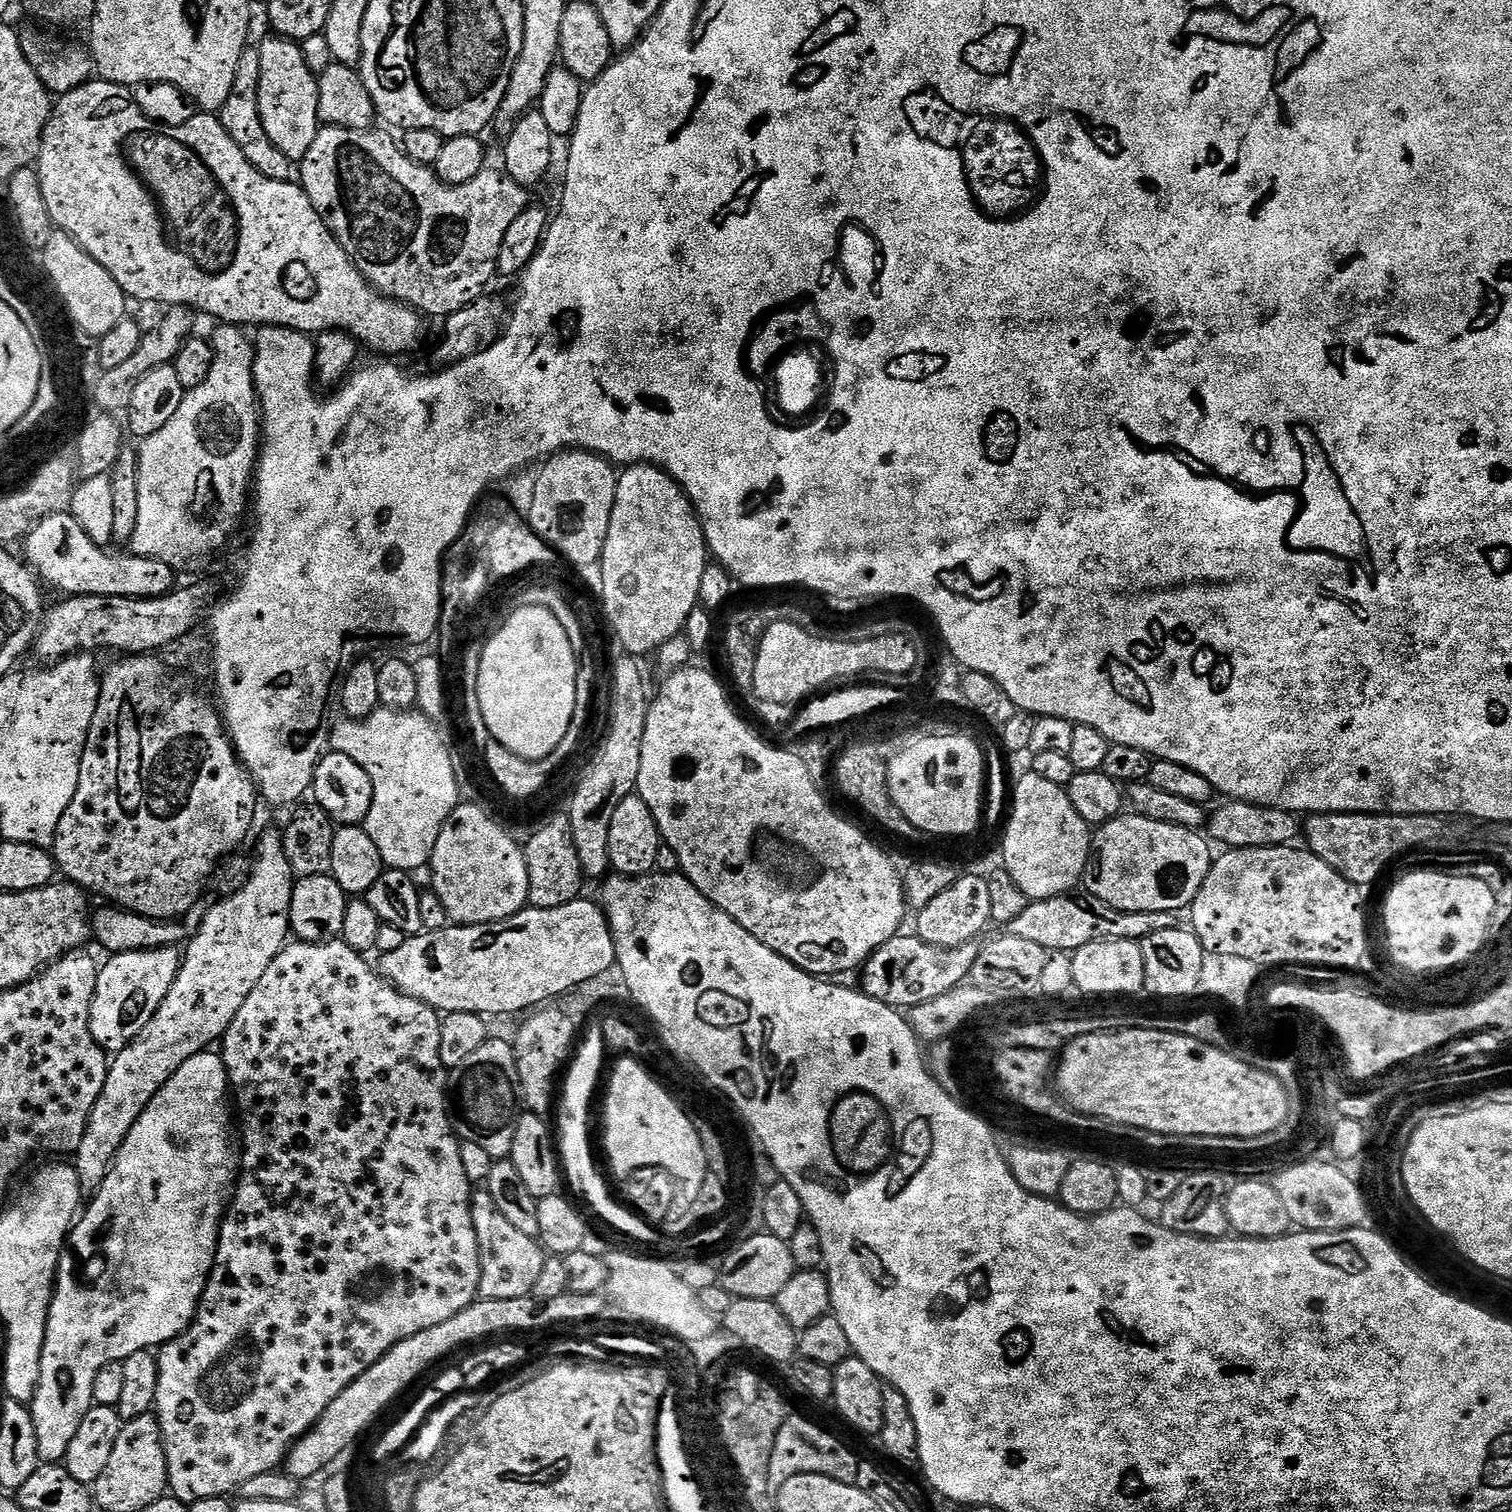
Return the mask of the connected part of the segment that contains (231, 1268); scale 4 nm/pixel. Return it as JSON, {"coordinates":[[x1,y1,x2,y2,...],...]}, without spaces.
{"coordinates":[[337,938,325,944,306,944,303,942,289,943,277,954,274,962,270,962,270,967,266,974,262,974,258,986,250,990,250,998,242,1002,242,1010,234,1014,234,1022,224,1031,222,1037,222,1055,224,1065,228,1071,228,1083,231,1095,234,1097,234,1104,240,1107,238,1120,244,1123,244,1148,242,1144,242,1159,238,1164,238,1179,236,1181,236,1191,232,1197,232,1203,228,1205,227,1212,224,1213,224,1223,220,1225,220,1241,216,1247,216,1261,212,1267,212,1273,208,1279,208,1285,204,1291,204,1297,200,1299,200,1308,196,1312,196,1318,177,1340,170,1344,163,1345,159,1349,158,1359,160,1361,160,1373,158,1374,158,1398,154,1415,160,1422,162,1438,164,1439,164,1449,166,1450,166,1466,168,1467,168,1492,177,1500,181,1500,186,1505,198,1502,202,1498,214,1498,215,1496,231,1497,239,1493,240,1485,250,1482,250,1478,258,1478,258,1474,275,1472,283,1465,288,1449,312,1431,324,1416,324,1412,350,1382,357,1380,370,1366,374,1366,382,1357,387,1354,398,1342,418,1334,422,1330,430,1330,430,1326,438,1326,446,1322,446,1318,454,1318,458,1310,466,1310,478,1299,480,1291,480,1255,478,1254,478,1238,474,1234,474,1222,472,1221,472,1194,474,1186,466,1178,466,1169,462,1167,462,1154,460,1153,460,1140,458,1139,450,1115,450,1072,442,1062,442,1030,440,1022,441,1013,432,1008,426,1002,418,998,407,996,405,992,400,992,389,980,385,980,375,967,367,964,365,957,361,953,350,950,344,941]]}

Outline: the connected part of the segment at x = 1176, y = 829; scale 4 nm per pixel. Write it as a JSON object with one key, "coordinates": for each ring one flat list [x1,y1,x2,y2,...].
{"coordinates":[[1135,814,1118,815,1095,829,1092,853,1088,856,1088,869,1084,871,1083,887,1090,895,1102,898,1102,902,1123,912,1158,910,1183,913,1183,908,1185,911,1191,906,1198,890,1202,890,1202,882,1206,882,1206,874,1212,868,1214,859,1214,852,1208,849,1209,841,1200,835,1199,831,1190,828,1154,822]]}

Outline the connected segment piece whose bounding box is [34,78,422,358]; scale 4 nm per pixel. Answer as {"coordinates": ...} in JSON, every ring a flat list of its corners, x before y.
{"coordinates":[[92,78,55,101,34,169,40,176,42,196,45,198,46,209,49,211,53,225,59,231,74,237,86,250,86,254,90,254,90,258,94,258,94,262,101,264,112,275,114,282,118,282,125,297,132,299,133,296,136,302,183,306,197,313,205,312,208,316,217,316,217,321,237,326,256,324,255,326,293,328,295,332,305,334,346,332,355,338,357,345,364,347,365,344,370,351,381,352,384,355,381,357,384,358,400,358,396,356,420,344,421,313,408,307,407,304,399,304,397,300,389,300,388,297,381,296,368,283,368,279,356,269,356,264,334,238,326,222,322,222,318,210,314,210,310,198,299,183,271,180,266,178,266,174,258,174,258,170,254,170,254,166,246,162,246,154,238,150,234,138,226,134,226,126,222,126,219,115,195,114,184,125,176,128,158,124,144,116,125,85]]}

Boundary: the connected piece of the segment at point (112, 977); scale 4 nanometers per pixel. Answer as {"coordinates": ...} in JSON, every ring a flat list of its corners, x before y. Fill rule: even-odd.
{"coordinates":[[179,947,155,948,141,952,118,952,107,959,105,964,99,965,96,973,96,989,90,1010,90,1034,94,1034,94,1042,98,1042,105,1052,115,1054,121,1052,144,1029,146,1022,154,1018,158,1006,162,1006,166,994,170,994,170,986,174,986,180,969,182,952]]}

